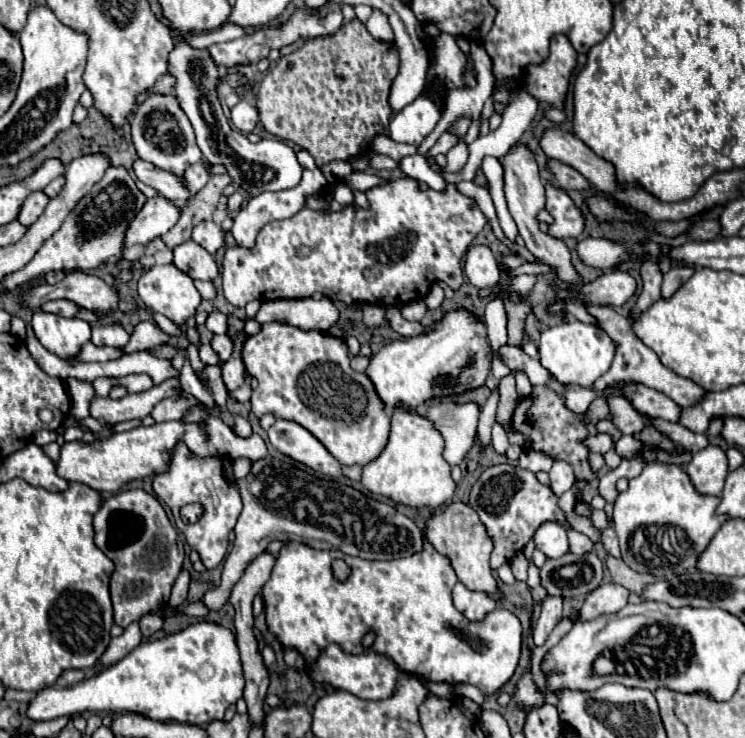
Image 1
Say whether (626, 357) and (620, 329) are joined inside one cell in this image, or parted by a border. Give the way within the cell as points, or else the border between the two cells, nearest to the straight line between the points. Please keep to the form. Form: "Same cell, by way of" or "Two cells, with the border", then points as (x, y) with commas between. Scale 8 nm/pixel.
Same cell, by way of (627, 356)

